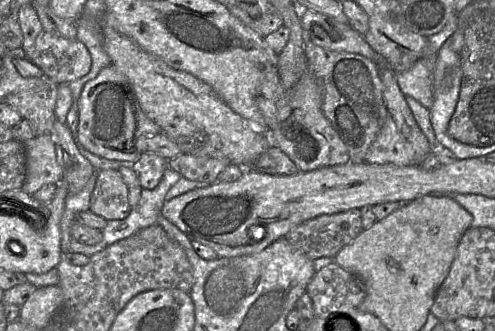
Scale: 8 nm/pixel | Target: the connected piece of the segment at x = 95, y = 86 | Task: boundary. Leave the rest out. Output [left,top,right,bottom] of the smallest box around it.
[75,63,161,163]

